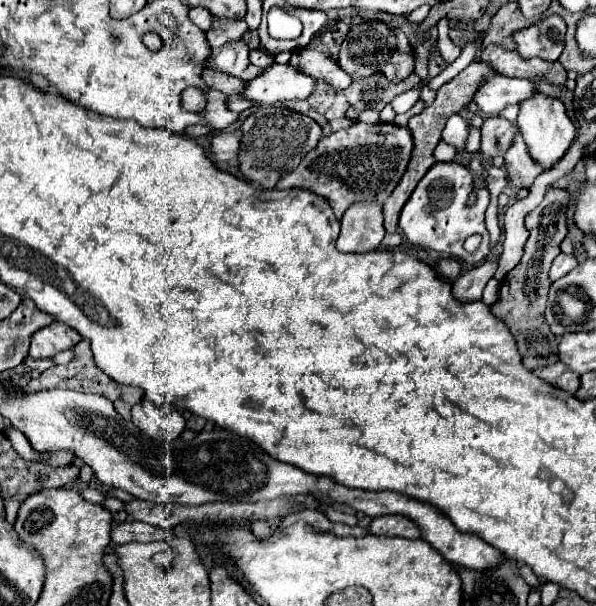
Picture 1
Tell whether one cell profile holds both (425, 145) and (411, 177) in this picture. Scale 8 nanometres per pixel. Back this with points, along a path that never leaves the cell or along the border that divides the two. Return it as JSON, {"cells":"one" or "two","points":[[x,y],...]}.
{"cells":"one","points":[[418,176]]}

